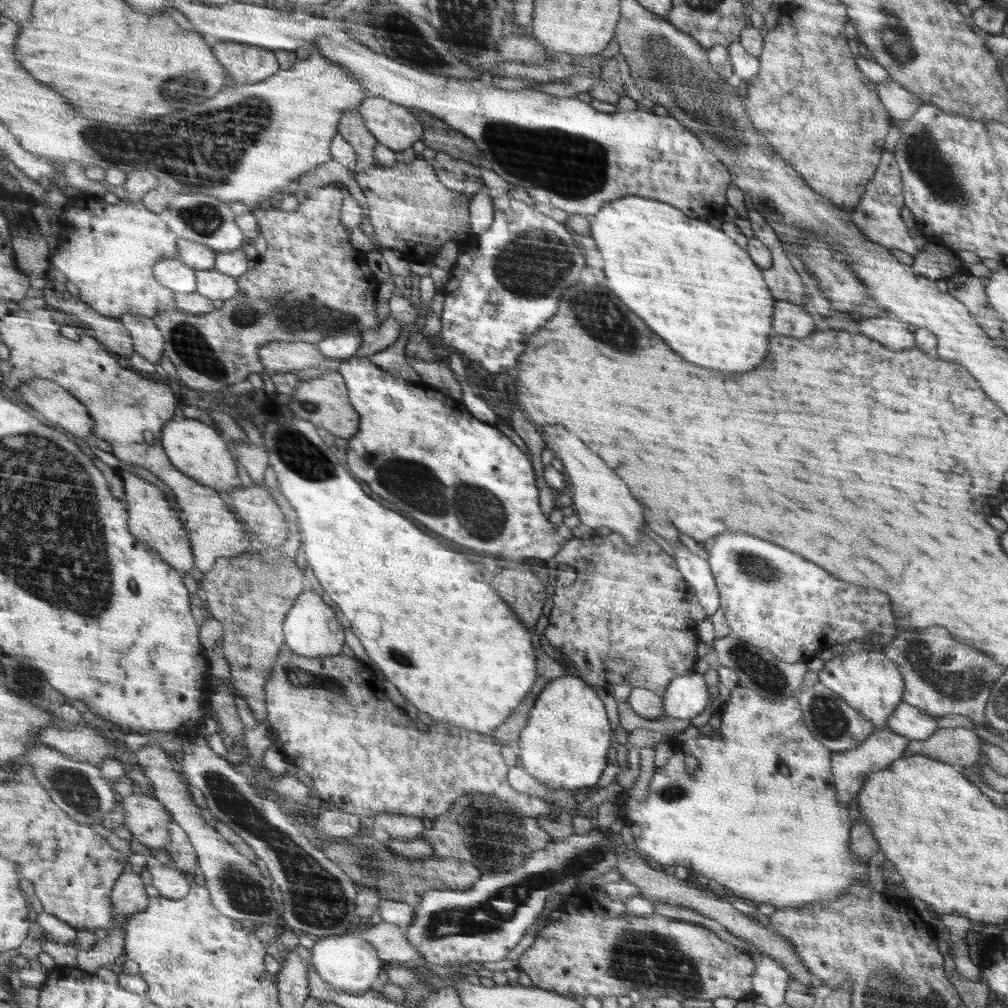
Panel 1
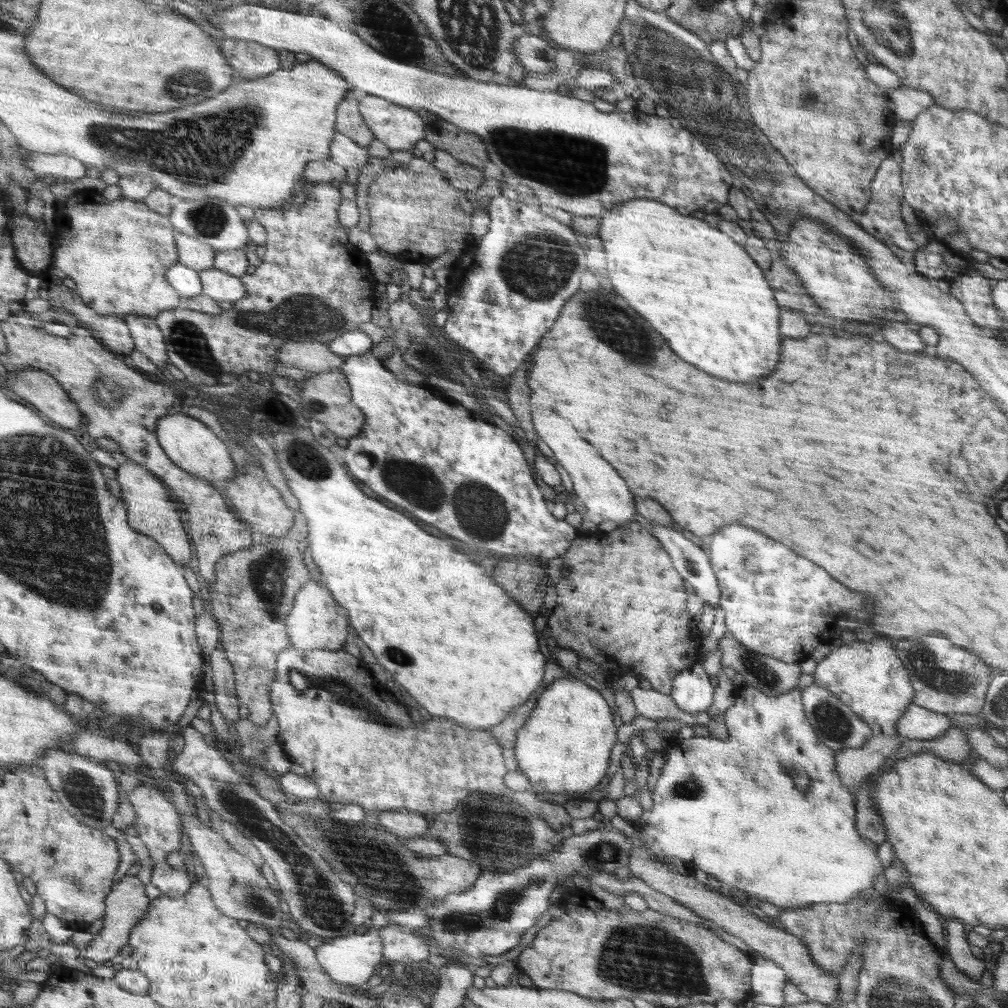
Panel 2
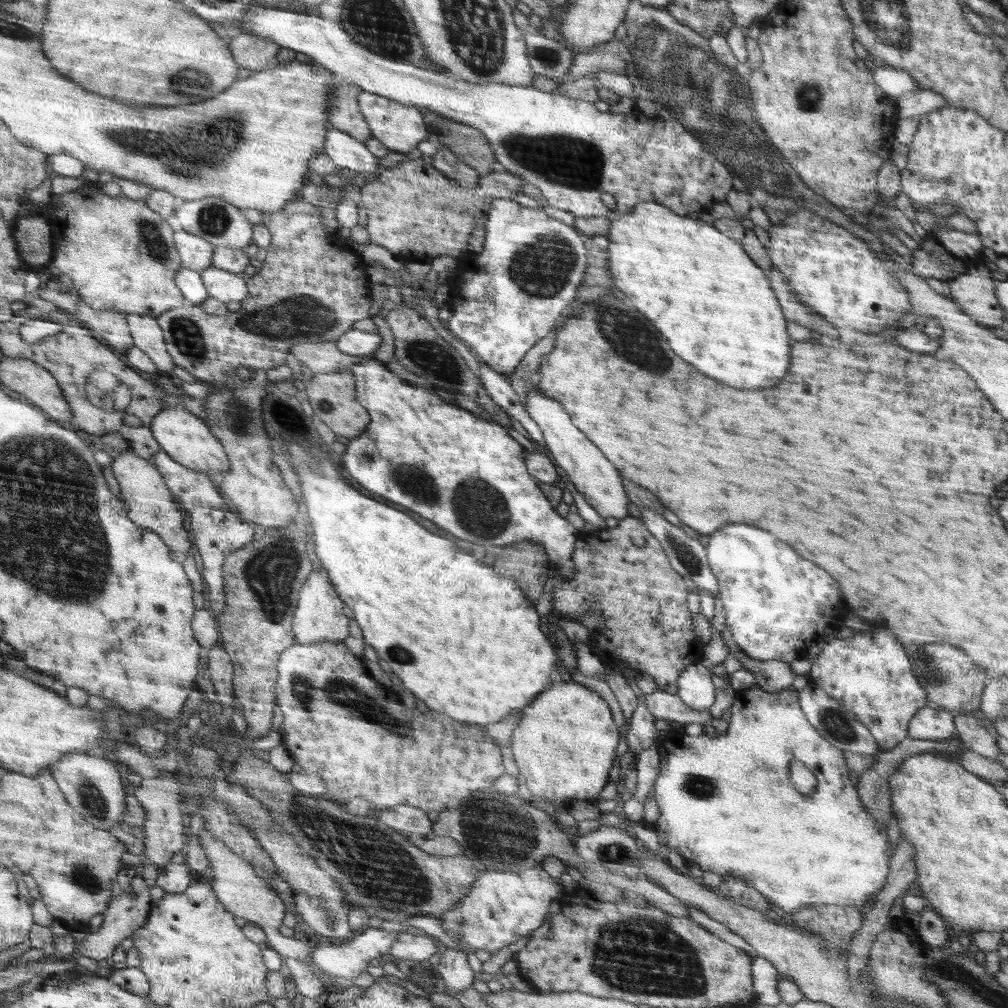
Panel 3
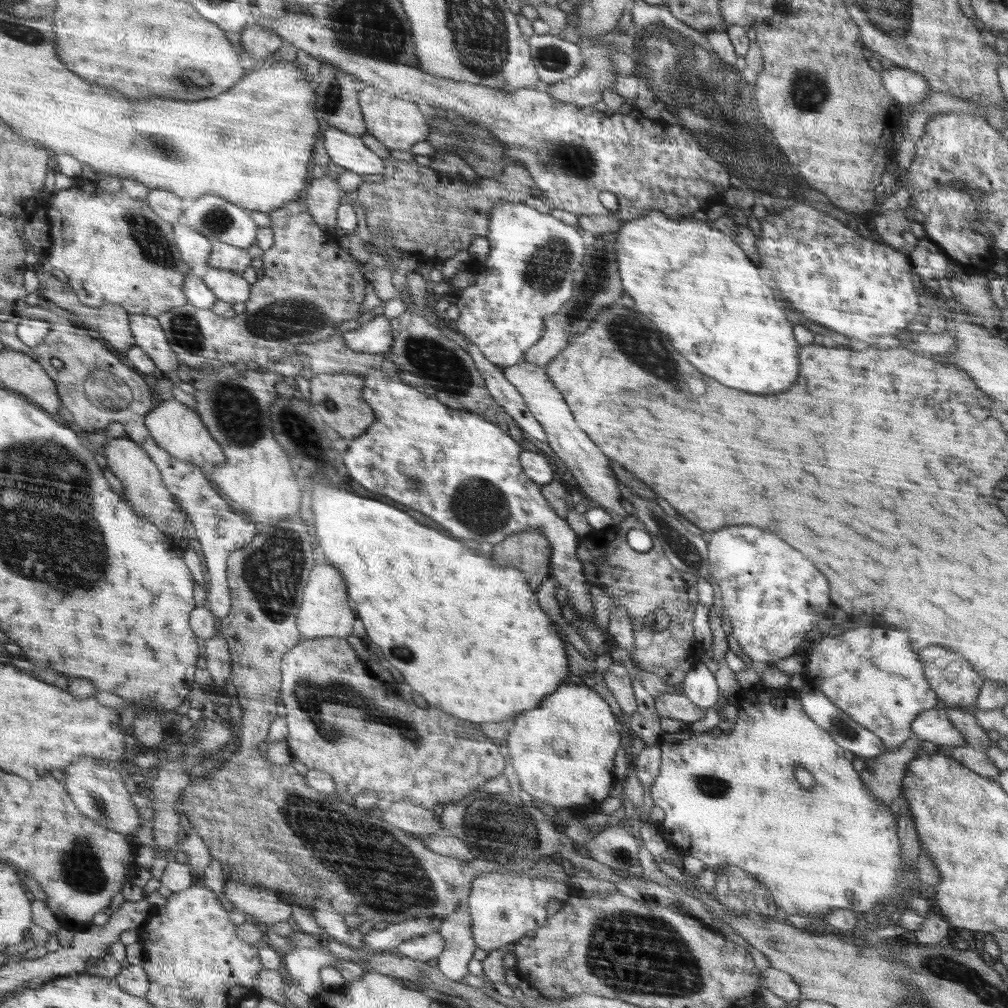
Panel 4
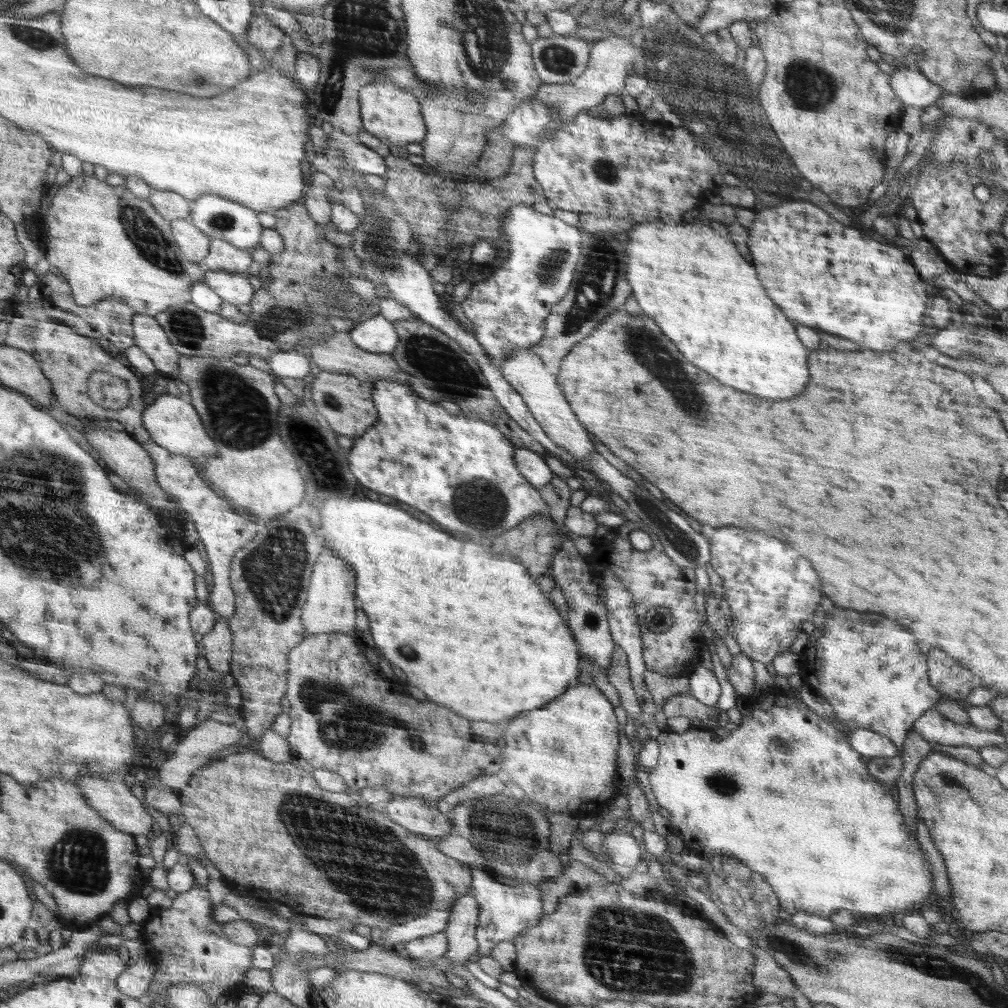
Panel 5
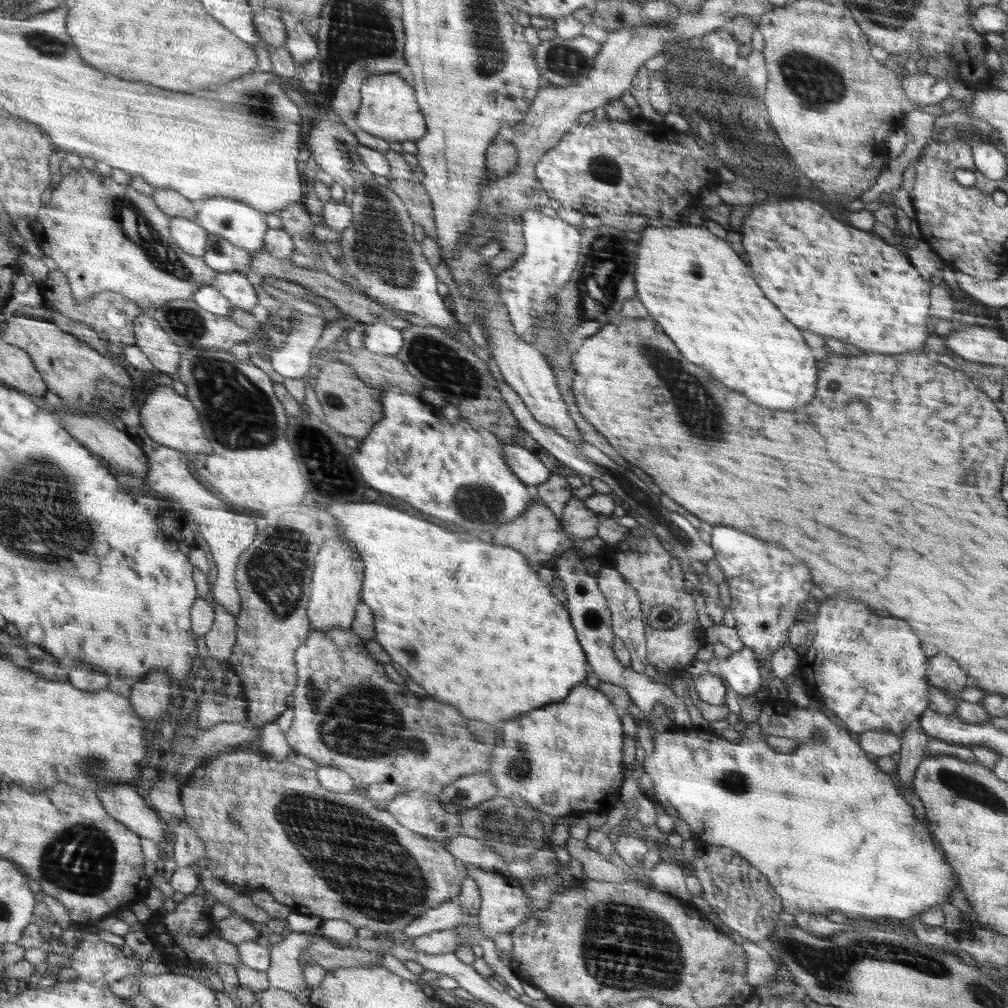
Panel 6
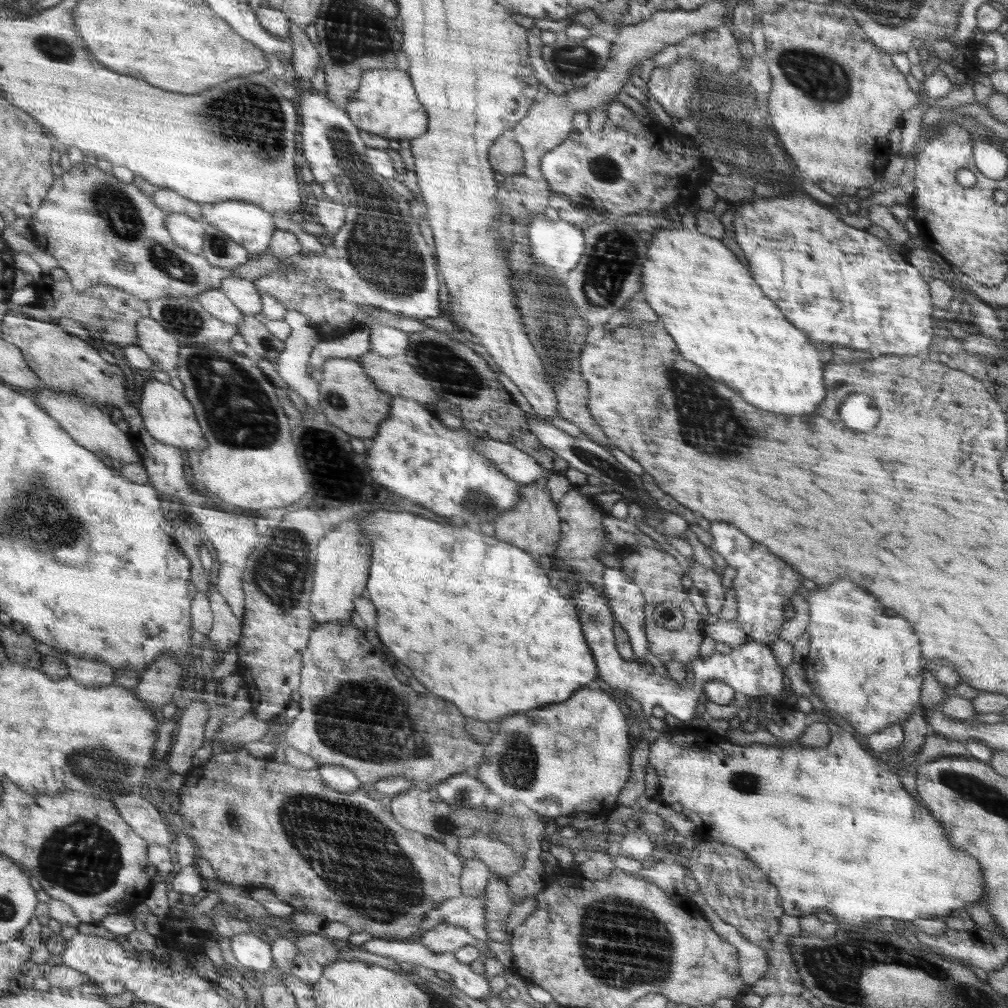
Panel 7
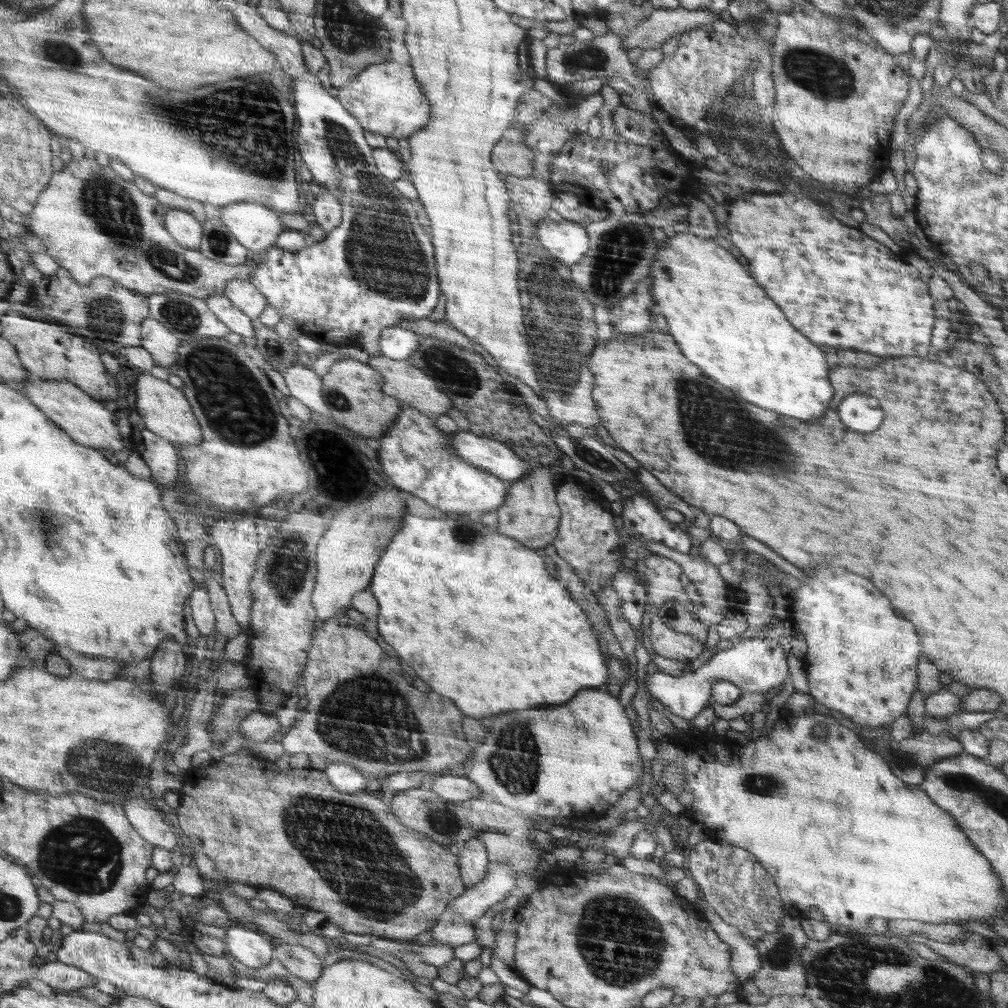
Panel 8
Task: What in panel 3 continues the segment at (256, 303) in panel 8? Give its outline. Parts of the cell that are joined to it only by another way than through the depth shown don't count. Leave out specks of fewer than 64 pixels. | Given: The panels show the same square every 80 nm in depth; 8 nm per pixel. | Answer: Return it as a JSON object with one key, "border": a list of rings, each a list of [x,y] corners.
{"border":[[[210,267],[203,271],[203,280],[210,295],[224,303],[242,302],[248,298],[246,278],[218,267]]]}

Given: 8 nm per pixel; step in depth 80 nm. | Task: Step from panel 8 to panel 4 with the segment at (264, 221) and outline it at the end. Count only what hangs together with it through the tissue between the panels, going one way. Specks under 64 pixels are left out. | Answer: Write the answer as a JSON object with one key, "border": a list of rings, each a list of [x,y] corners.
{"border":[[[208,193],[188,202],[180,222],[187,223],[188,226],[205,234],[213,243],[223,242],[241,249],[256,245],[256,233],[259,226],[252,219],[251,210],[228,202],[228,199],[216,193]]]}

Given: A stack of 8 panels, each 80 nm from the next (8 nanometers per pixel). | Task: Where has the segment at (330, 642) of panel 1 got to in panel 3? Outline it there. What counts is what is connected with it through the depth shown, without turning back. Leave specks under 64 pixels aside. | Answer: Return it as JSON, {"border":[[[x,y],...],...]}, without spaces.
{"border":[[[319,570],[307,578],[300,592],[298,606],[293,618],[295,642],[298,644],[314,644],[315,642],[340,642],[348,636],[348,622],[350,616],[346,614],[343,599],[339,597],[334,583],[330,581],[330,574],[326,570]]]}

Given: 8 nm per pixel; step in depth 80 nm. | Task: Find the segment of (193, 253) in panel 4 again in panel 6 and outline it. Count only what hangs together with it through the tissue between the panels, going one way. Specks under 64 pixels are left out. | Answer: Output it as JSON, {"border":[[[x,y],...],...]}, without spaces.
{"border":[[[185,216],[173,217],[172,234],[186,252],[198,257],[206,256],[211,232],[196,220]]]}

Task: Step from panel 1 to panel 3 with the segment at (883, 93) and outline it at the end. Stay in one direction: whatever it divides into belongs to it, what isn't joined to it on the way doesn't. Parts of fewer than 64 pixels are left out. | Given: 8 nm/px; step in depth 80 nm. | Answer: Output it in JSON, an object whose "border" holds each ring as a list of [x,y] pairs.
{"border":[[[920,89],[913,93],[904,93],[896,99],[896,102],[899,102],[897,115],[901,119],[918,118],[921,114],[926,114],[931,110],[951,106],[947,102],[947,98],[930,89]]]}

